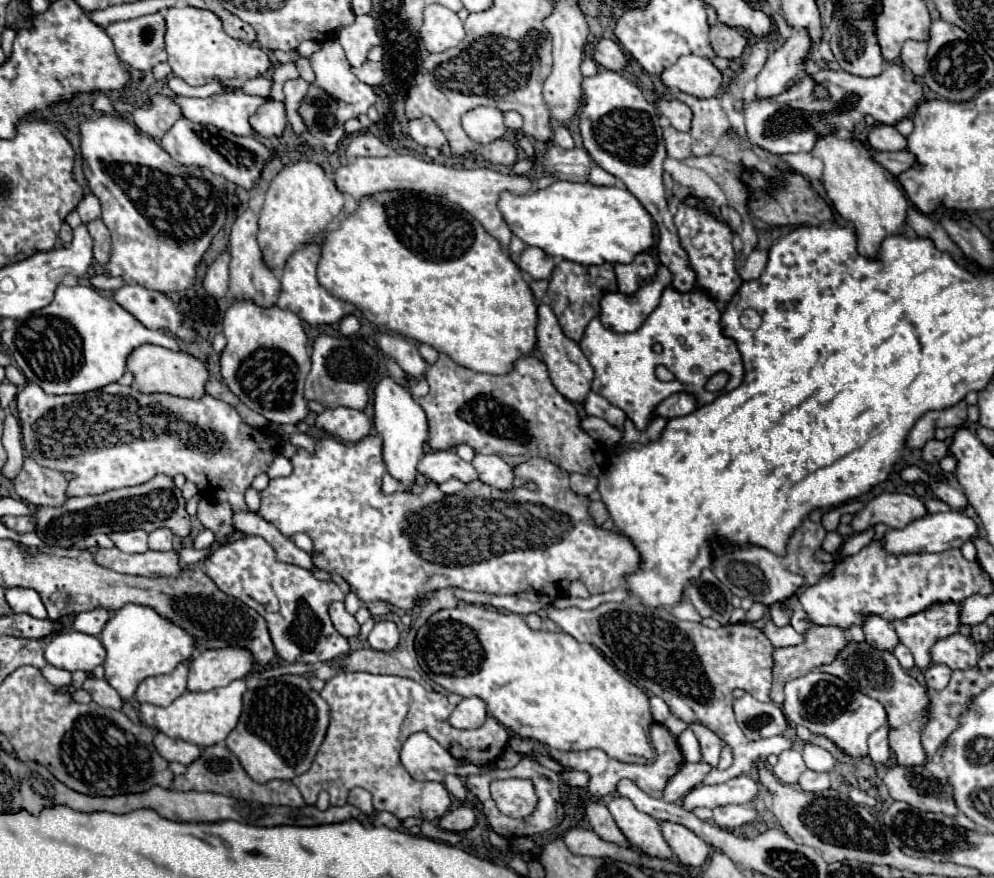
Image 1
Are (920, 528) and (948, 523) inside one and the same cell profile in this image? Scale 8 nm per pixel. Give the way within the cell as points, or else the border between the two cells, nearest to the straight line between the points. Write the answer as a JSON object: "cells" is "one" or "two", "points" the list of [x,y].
{"cells":"one","points":[[934,523]]}

